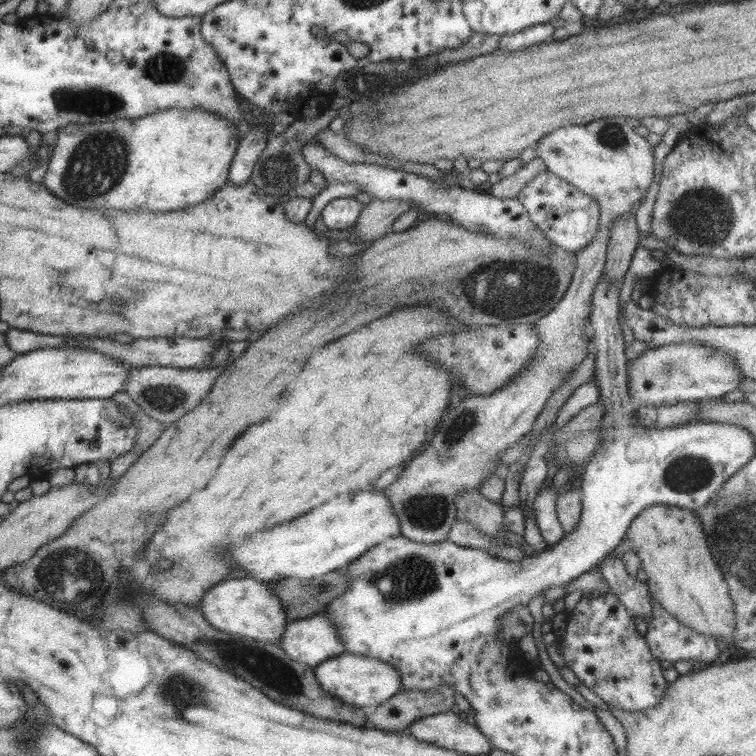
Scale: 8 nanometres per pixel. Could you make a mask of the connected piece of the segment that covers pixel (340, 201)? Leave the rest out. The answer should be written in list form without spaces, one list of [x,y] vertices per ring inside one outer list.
[[[339,197],[325,204],[319,215],[329,230],[333,228],[335,230],[347,230],[359,218],[363,206],[364,204],[354,197]]]

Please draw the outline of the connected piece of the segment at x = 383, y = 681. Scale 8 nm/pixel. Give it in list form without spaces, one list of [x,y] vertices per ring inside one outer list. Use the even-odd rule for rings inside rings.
[[[345,652],[328,658],[313,668],[313,674],[325,694],[339,699],[341,703],[355,705],[366,710],[385,702],[393,694],[398,693],[401,688],[399,672],[395,668],[375,658],[364,657],[360,654]]]

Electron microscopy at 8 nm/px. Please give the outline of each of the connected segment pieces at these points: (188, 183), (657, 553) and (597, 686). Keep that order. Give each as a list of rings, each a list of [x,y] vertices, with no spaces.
[[[165,109],[141,118],[121,118],[102,123],[69,123],[60,130],[47,163],[42,184],[57,198],[79,208],[115,210],[159,210],[171,212],[211,198],[228,183],[227,170],[239,144],[235,125],[211,111]]]
[[[653,504],[641,510],[638,516],[629,524],[623,540],[611,551],[613,556],[621,556],[627,550],[633,550],[640,559],[640,568],[647,575],[647,586],[650,596],[657,604],[661,605],[673,618],[679,620],[683,626],[689,626],[691,630],[699,634],[707,634],[715,639],[720,647],[734,646],[733,644],[733,601],[728,584],[725,582],[720,568],[715,564],[711,550],[708,548],[707,538],[699,523],[696,512],[677,508],[677,506],[665,506]]]
[[[605,593],[603,595],[581,597],[575,602],[569,614],[562,611],[566,617],[566,635],[562,643],[564,664],[573,671],[580,684],[585,688],[592,690],[607,705],[614,706],[619,710],[627,710],[627,712],[635,712],[637,710],[651,710],[651,706],[655,706],[659,702],[659,698],[663,696],[668,682],[663,678],[659,660],[651,655],[645,637],[635,631],[632,615],[619,602],[619,599],[613,593]]]

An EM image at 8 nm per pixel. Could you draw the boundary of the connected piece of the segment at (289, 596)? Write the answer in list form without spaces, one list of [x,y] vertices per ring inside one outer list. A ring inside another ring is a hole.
[[[332,571],[311,579],[284,578],[271,583],[271,591],[283,605],[287,620],[310,617],[321,613],[327,602],[346,590],[343,571]]]

